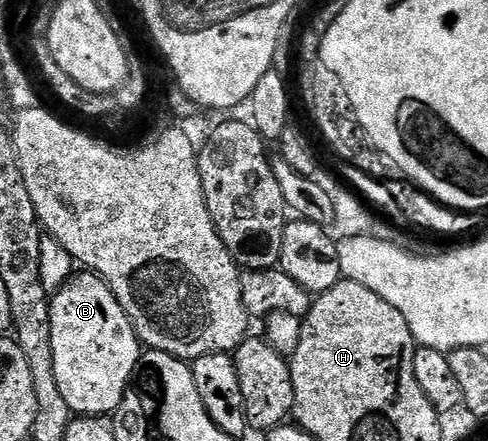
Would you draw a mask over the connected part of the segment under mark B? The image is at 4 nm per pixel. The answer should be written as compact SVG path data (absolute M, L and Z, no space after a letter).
M79 272L67 279L62 287L51 298L51 331L53 332L53 376L57 376L57 388L61 388L61 396L65 399L65 404L69 404L72 415L86 416L89 414L98 414L100 416L114 415L119 409L121 400L127 391L129 380L133 376L133 368L137 368L139 363L139 355L141 353L141 343L139 337L135 334L133 324L129 320L129 316L125 312L125 308L121 308L121 304L117 300L117 296L113 296L113 292L107 287L106 282L97 274L90 272Z

